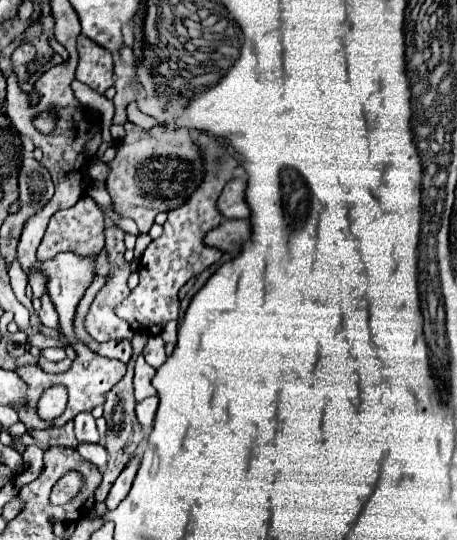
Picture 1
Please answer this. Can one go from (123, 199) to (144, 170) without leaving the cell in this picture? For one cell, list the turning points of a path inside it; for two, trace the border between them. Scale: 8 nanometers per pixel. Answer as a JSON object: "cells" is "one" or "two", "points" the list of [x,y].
{"cells":"one","points":[[134,185]]}

